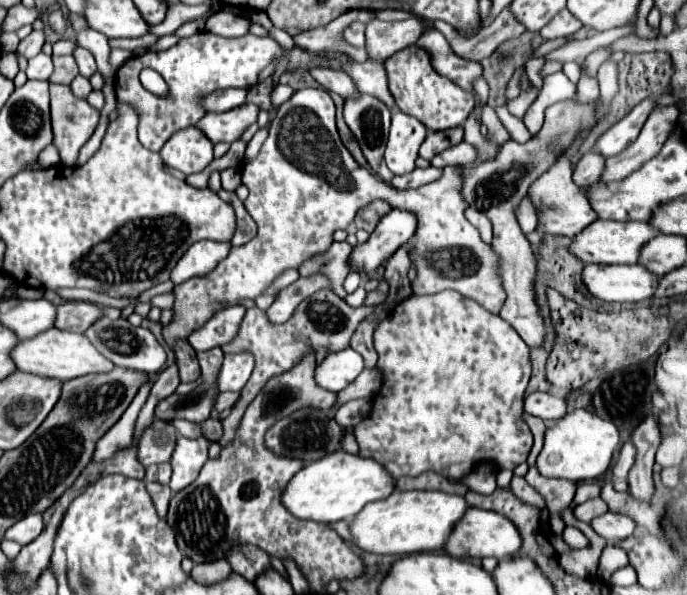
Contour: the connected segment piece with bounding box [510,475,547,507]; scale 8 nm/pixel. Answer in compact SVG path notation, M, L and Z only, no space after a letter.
M514 475L510 487L514 495L527 505L535 505L535 507L545 507L547 505L545 499L523 477Z

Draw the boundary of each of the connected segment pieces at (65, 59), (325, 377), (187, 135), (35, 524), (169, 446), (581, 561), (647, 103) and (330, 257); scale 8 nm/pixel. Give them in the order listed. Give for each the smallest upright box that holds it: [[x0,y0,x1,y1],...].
[[49,55,79,85],[315,347,365,393],[159,127,213,175],[5,513,43,545],[137,421,177,467],[559,507,605,579],[595,97,657,157],[299,243,351,298]]

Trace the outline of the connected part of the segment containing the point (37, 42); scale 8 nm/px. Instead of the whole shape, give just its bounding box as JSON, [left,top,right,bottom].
[17,31,45,59]

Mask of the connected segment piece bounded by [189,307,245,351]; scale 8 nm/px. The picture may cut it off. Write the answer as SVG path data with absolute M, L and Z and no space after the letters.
M227 307L217 311L203 327L199 327L199 331L193 331L189 335L189 343L195 351L207 351L229 343L235 337L243 315L245 307Z

